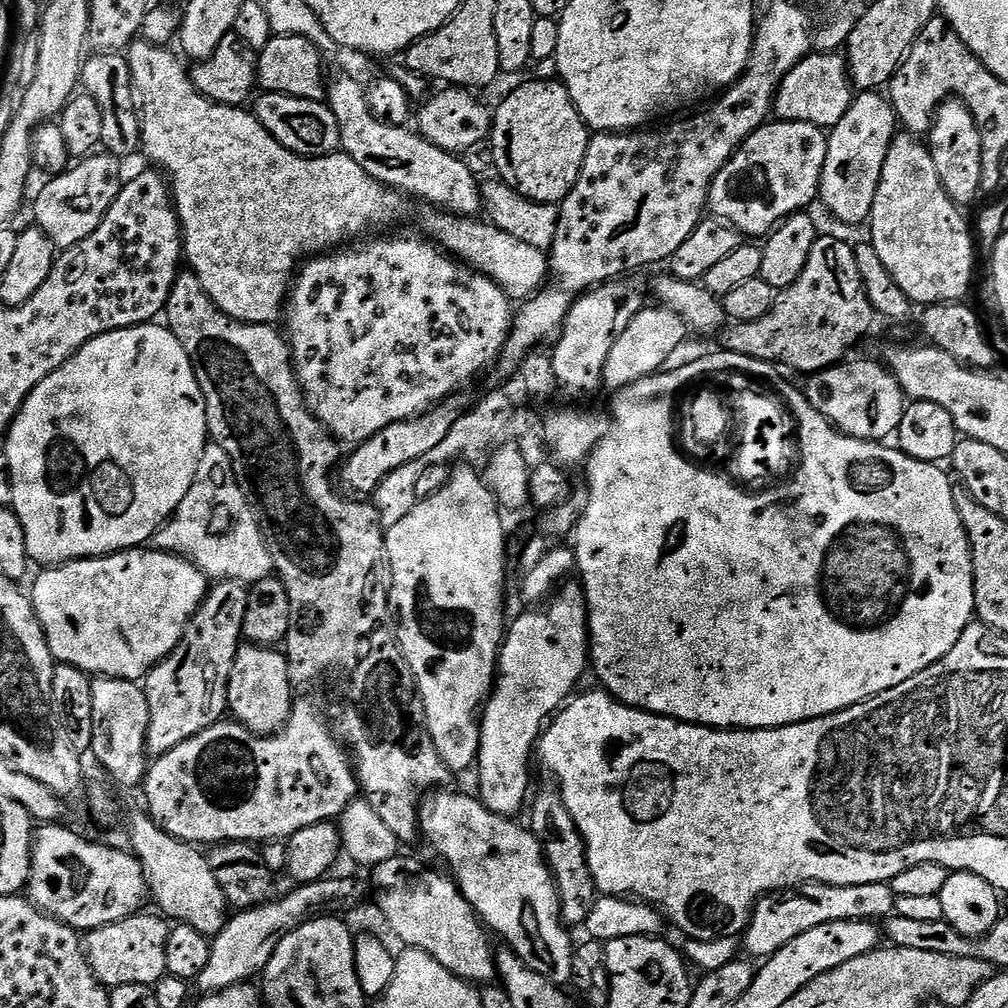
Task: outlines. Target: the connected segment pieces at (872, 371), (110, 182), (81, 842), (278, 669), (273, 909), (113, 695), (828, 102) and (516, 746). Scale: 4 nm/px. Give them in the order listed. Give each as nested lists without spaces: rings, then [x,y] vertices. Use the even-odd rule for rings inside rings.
[[[860,360],[857,364],[841,362],[835,368],[809,375],[806,399],[845,436],[853,436],[859,440],[876,442],[887,441],[900,427],[906,407],[906,397],[900,384],[892,377],[881,363],[871,364],[868,360]]]
[[[93,154],[73,163],[67,170],[53,175],[52,180],[36,196],[35,227],[52,239],[57,249],[67,250],[90,238],[106,218],[110,206],[118,198],[122,187],[121,161],[111,154]]]
[[[48,822],[37,827],[32,842],[32,869],[28,875],[26,898],[40,912],[61,920],[77,930],[87,930],[98,926],[110,926],[126,918],[137,915],[149,899],[148,883],[139,860],[131,851],[111,848],[108,844],[91,844],[84,836],[63,828],[63,823]]]
[[[241,643],[230,670],[228,712],[245,728],[258,736],[270,736],[280,731],[292,712],[294,686],[288,673],[288,657],[272,646]]]
[[[332,874],[323,880],[293,887],[293,892],[286,893],[281,900],[272,898],[254,908],[237,911],[225,924],[224,929],[211,941],[210,962],[206,962],[206,970],[202,970],[198,981],[201,993],[215,994],[235,984],[246,984],[253,978],[259,977],[270,962],[274,950],[278,950],[282,938],[320,910],[315,908],[325,904],[328,907],[325,909],[329,913],[344,914],[340,912],[346,911],[347,908],[358,907],[364,900],[363,886],[348,876],[336,875]]]
[[[102,676],[92,680],[92,721],[94,734],[92,735],[91,755],[96,755],[96,760],[108,771],[108,776],[116,784],[124,788],[143,785],[144,777],[148,774],[150,757],[148,755],[148,723],[150,710],[146,702],[146,694],[139,683],[131,680],[118,680],[114,676]]]
[[[839,51],[816,52],[805,56],[804,61],[782,82],[776,91],[774,101],[774,116],[776,120],[790,122],[810,122],[814,126],[831,130],[850,110],[854,99],[852,78],[848,75],[848,61]]]
[[[576,582],[568,583],[559,585],[558,591],[547,601],[546,606],[539,610],[524,610],[528,612],[522,613],[513,624],[511,621],[507,625],[504,642],[500,645],[496,678],[482,708],[480,753],[475,762],[475,767],[480,768],[478,799],[500,816],[515,817],[515,812],[523,806],[524,799],[526,804],[529,799],[528,763],[534,760],[534,749],[546,727],[546,721],[559,712],[565,701],[577,691],[576,683],[583,678],[584,671],[587,673],[590,668],[588,603],[584,601],[583,587]]]

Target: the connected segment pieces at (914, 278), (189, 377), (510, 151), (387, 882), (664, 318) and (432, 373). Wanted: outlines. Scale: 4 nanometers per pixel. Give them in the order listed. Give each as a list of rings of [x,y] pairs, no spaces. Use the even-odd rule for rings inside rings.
[[[897,135],[886,154],[880,185],[874,194],[870,243],[874,250],[878,250],[878,258],[882,258],[886,270],[890,270],[890,278],[902,286],[902,294],[906,294],[913,305],[954,304],[965,299],[964,295],[972,284],[972,263],[976,260],[977,249],[974,247],[973,229],[972,232],[968,229],[960,212],[963,212],[961,205],[948,197],[942,186],[942,178],[938,178],[931,151],[917,137]]]
[[[153,322],[151,324],[139,324],[133,328],[123,328],[122,330],[114,330],[102,334],[98,338],[94,338],[86,346],[82,346],[82,350],[78,350],[78,354],[74,354],[65,362],[61,368],[54,370],[47,378],[33,390],[26,398],[24,405],[20,407],[20,412],[14,418],[11,428],[8,429],[8,435],[2,444],[2,451],[8,459],[8,474],[12,477],[12,511],[18,514],[18,518],[22,522],[22,530],[26,530],[26,546],[28,547],[29,557],[33,561],[36,560],[40,566],[55,566],[58,564],[69,564],[71,560],[90,560],[93,556],[111,556],[114,552],[127,552],[130,548],[138,548],[148,543],[155,537],[156,531],[164,527],[168,520],[178,510],[178,506],[182,502],[182,498],[186,498],[186,494],[190,490],[190,486],[194,482],[194,474],[198,470],[198,462],[204,453],[204,447],[210,443],[208,434],[208,419],[206,418],[206,402],[202,394],[202,386],[198,386],[198,378],[194,366],[190,362],[190,358],[186,354],[184,344],[178,342],[178,338],[163,323]]]
[[[529,79],[529,84],[520,84],[497,108],[492,118],[492,160],[496,163],[499,179],[508,184],[515,192],[522,194],[536,204],[561,205],[574,190],[578,174],[582,174],[582,162],[586,158],[590,129],[578,114],[570,94],[559,79]]]
[[[398,854],[386,862],[375,865],[373,872],[376,872],[372,876],[377,888],[376,904],[380,907],[385,922],[392,927],[393,934],[400,936],[401,945],[430,954],[439,964],[446,966],[446,970],[473,985],[484,986],[497,979],[496,958],[494,947],[492,948],[491,942],[488,941],[489,933],[475,910],[466,902],[455,880],[423,868],[416,860],[407,860],[404,854]]]
[[[645,306],[614,342],[614,350],[610,350],[610,358],[604,367],[602,384],[605,389],[619,390],[647,376],[655,376],[679,350],[684,335],[689,335],[688,325],[678,314],[663,306],[655,307]]]
[[[396,236],[393,240],[368,238],[363,242],[356,242],[351,246],[344,246],[309,259],[299,269],[294,287],[286,301],[286,339],[292,353],[292,366],[296,370],[296,378],[300,382],[300,389],[304,391],[304,401],[308,403],[308,408],[316,415],[322,427],[345,445],[362,444],[374,434],[386,430],[386,426],[394,426],[396,422],[403,420],[412,420],[415,416],[423,416],[436,405],[445,403],[459,388],[466,387],[475,376],[482,375],[491,364],[493,367],[499,361],[500,354],[504,351],[504,343],[512,332],[514,304],[497,286],[495,280],[475,272],[466,264],[461,264],[459,260],[437,248],[431,240],[417,236]]]

